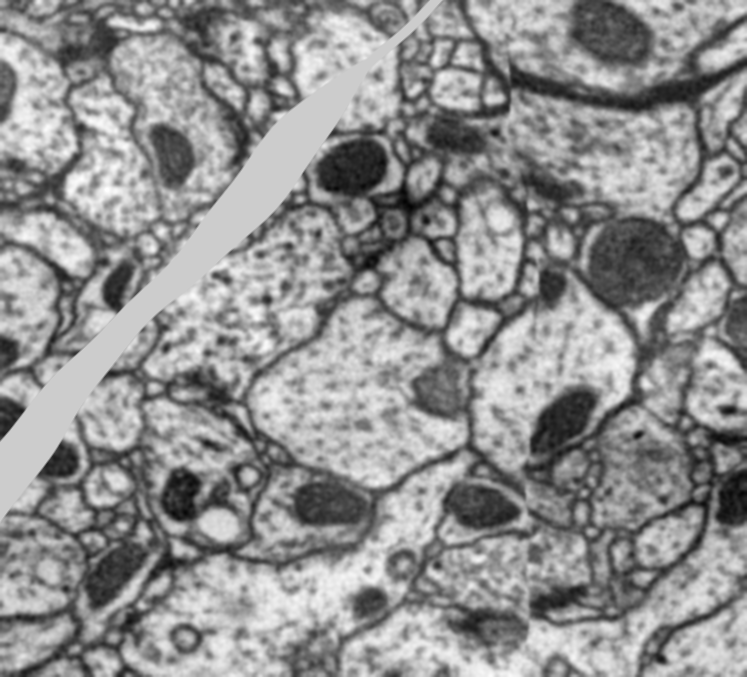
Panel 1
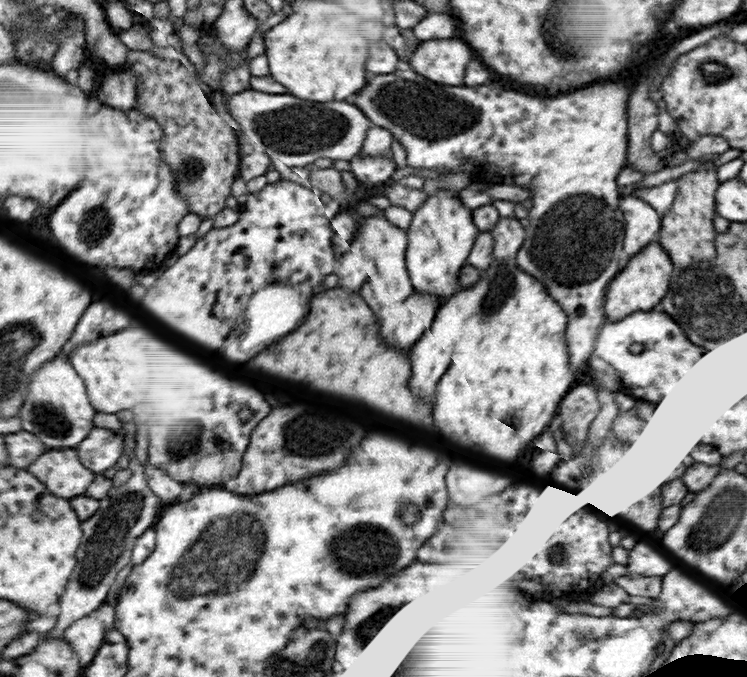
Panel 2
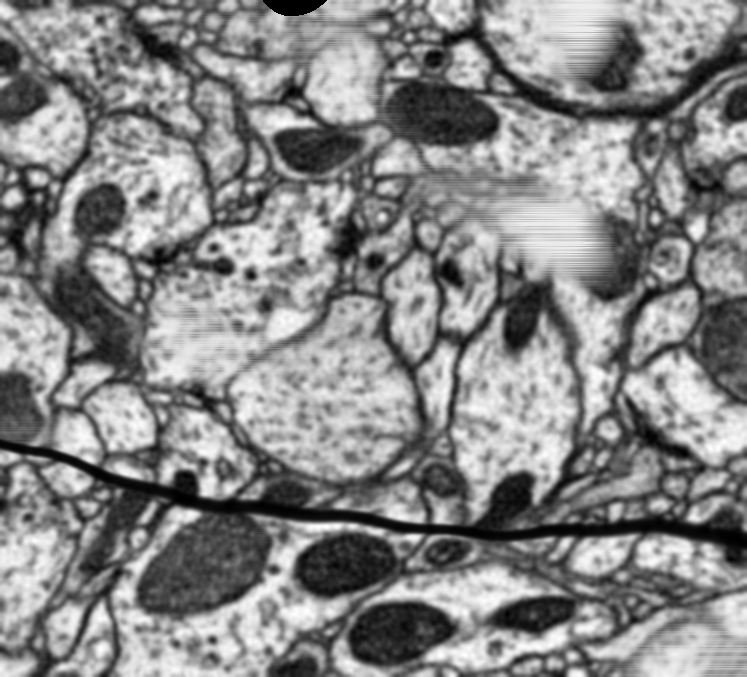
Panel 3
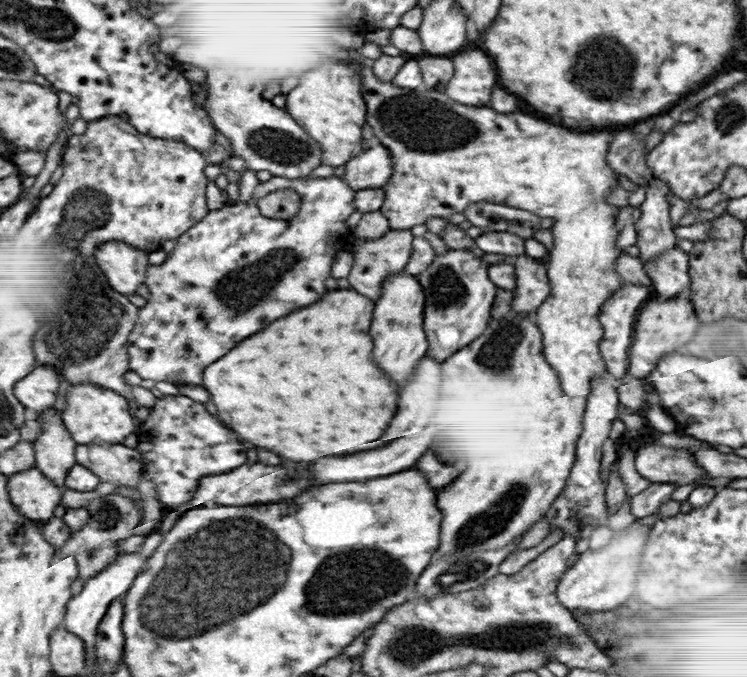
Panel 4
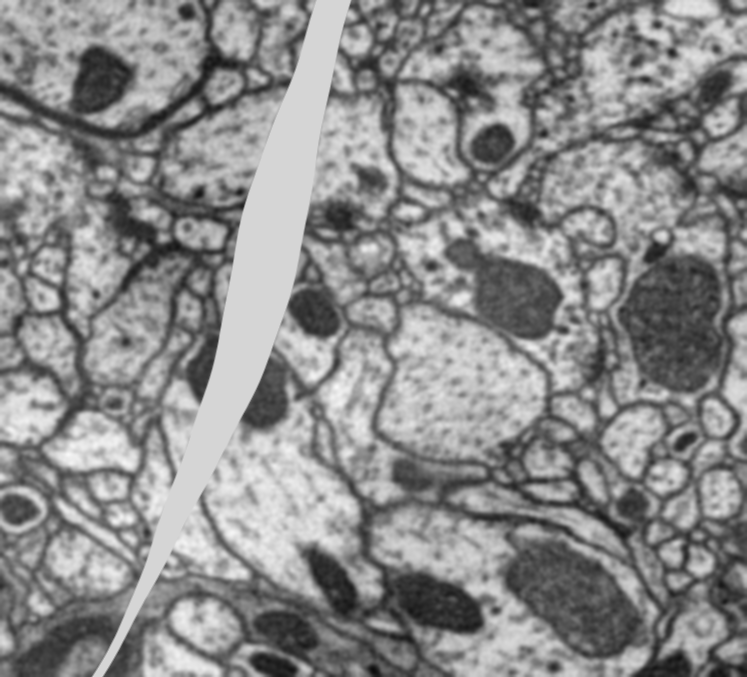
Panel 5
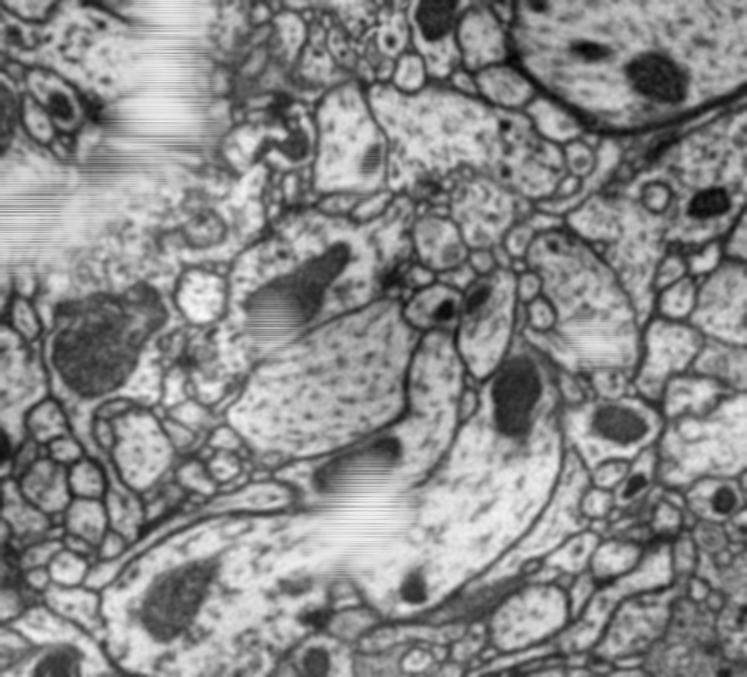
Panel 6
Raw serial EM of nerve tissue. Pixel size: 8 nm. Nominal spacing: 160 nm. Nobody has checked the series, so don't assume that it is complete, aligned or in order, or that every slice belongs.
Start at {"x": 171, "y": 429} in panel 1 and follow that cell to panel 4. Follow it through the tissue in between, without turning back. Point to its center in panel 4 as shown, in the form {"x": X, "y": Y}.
{"x": 181, "y": 443}

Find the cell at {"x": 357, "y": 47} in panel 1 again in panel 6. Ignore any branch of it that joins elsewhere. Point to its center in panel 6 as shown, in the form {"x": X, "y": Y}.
{"x": 352, "y": 147}

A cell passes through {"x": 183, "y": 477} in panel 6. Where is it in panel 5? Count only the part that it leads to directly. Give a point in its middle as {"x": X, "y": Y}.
{"x": 566, "y": 492}

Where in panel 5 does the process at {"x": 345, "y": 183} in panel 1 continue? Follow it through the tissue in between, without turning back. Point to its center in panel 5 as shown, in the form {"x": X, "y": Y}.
{"x": 484, "y": 56}

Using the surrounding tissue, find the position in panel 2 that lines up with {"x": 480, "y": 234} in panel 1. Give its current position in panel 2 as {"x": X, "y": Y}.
{"x": 437, "y": 200}

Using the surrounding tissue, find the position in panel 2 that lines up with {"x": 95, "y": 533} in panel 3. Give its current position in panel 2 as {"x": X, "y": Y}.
{"x": 96, "y": 539}

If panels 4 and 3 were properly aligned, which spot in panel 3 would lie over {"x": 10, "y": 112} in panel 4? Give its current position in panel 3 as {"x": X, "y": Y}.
{"x": 31, "y": 116}

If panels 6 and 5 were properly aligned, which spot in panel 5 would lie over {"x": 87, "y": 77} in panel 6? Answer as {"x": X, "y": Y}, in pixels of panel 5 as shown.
{"x": 671, "y": 79}

